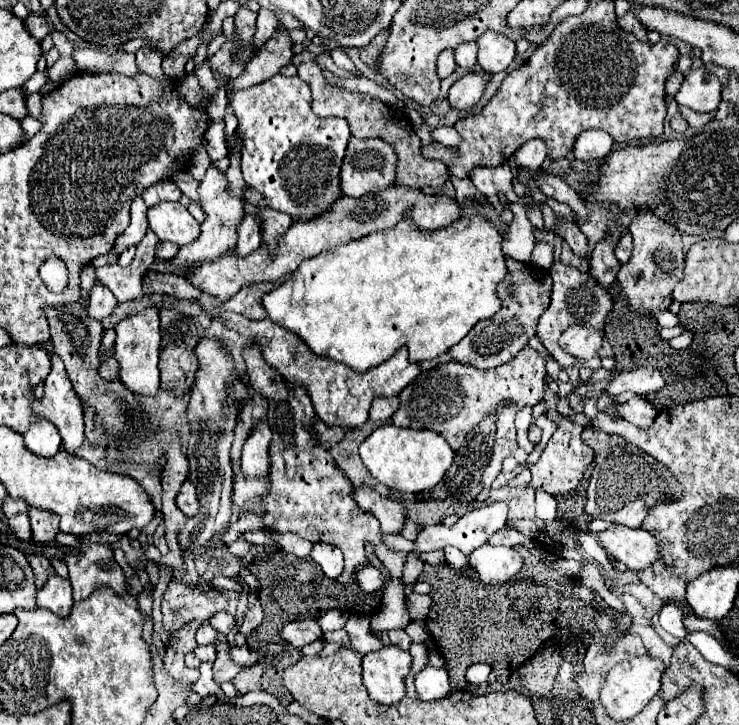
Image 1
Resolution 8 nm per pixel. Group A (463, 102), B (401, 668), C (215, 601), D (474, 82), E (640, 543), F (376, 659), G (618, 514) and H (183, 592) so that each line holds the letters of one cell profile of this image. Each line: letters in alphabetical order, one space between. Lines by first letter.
A D
B F
C H
E
G

